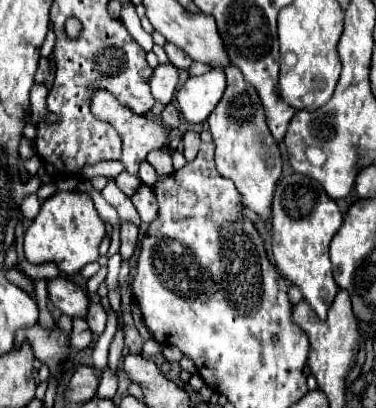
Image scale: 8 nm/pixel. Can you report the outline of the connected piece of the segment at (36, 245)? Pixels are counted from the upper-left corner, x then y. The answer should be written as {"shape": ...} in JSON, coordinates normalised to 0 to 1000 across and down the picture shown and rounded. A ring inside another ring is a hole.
{"shape":[[[154,468],[112,493],[106,522],[80,547],[64,576],[64,615],[80,645],[149,640],[165,669],[213,669],[229,645],[266,635],[266,596],[282,576],[282,551],[261,532],[250,493],[234,473],[213,468]]]}

